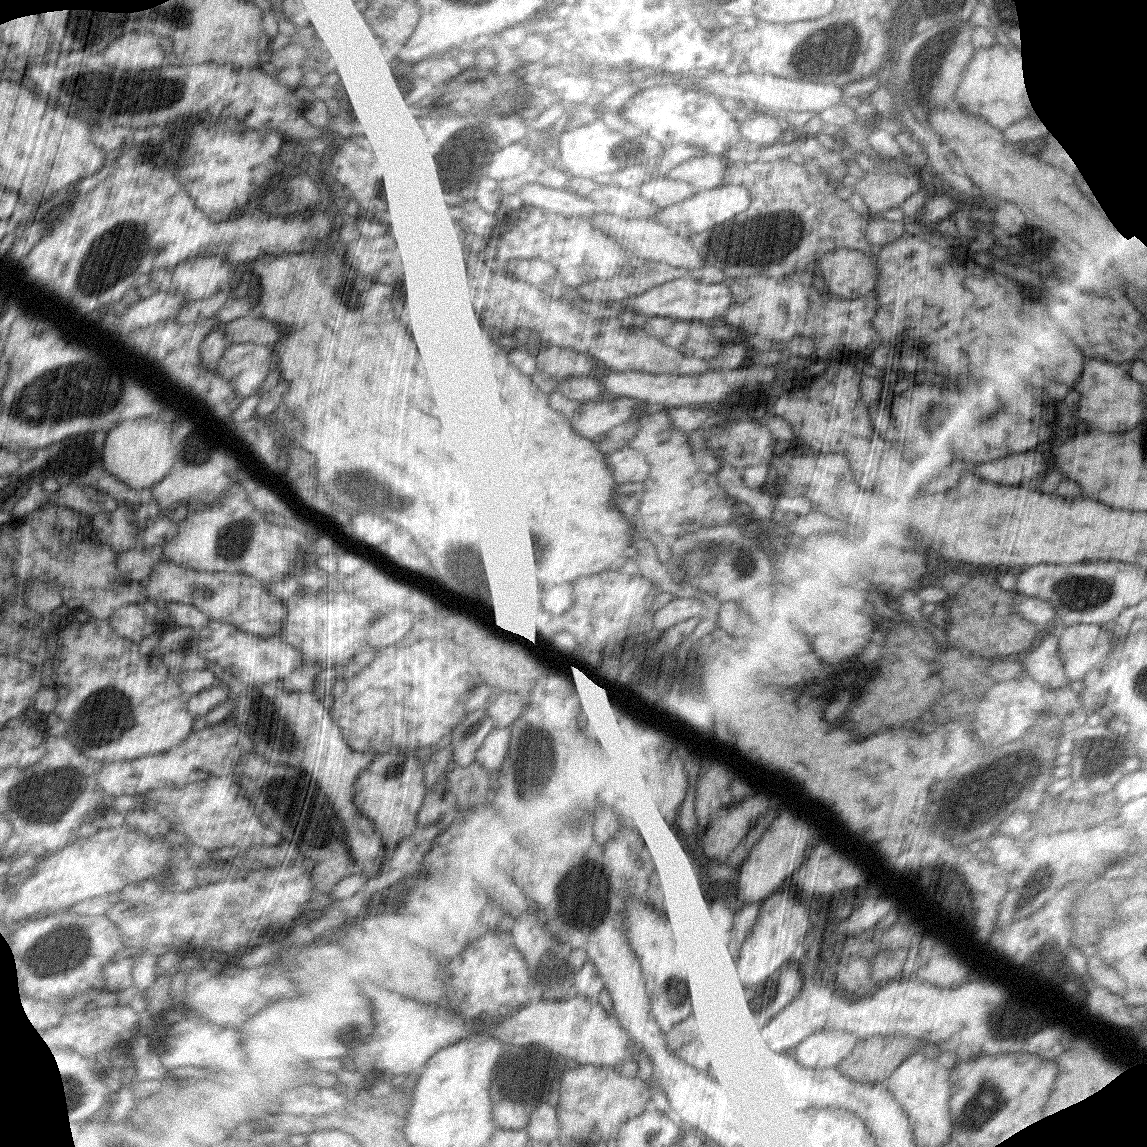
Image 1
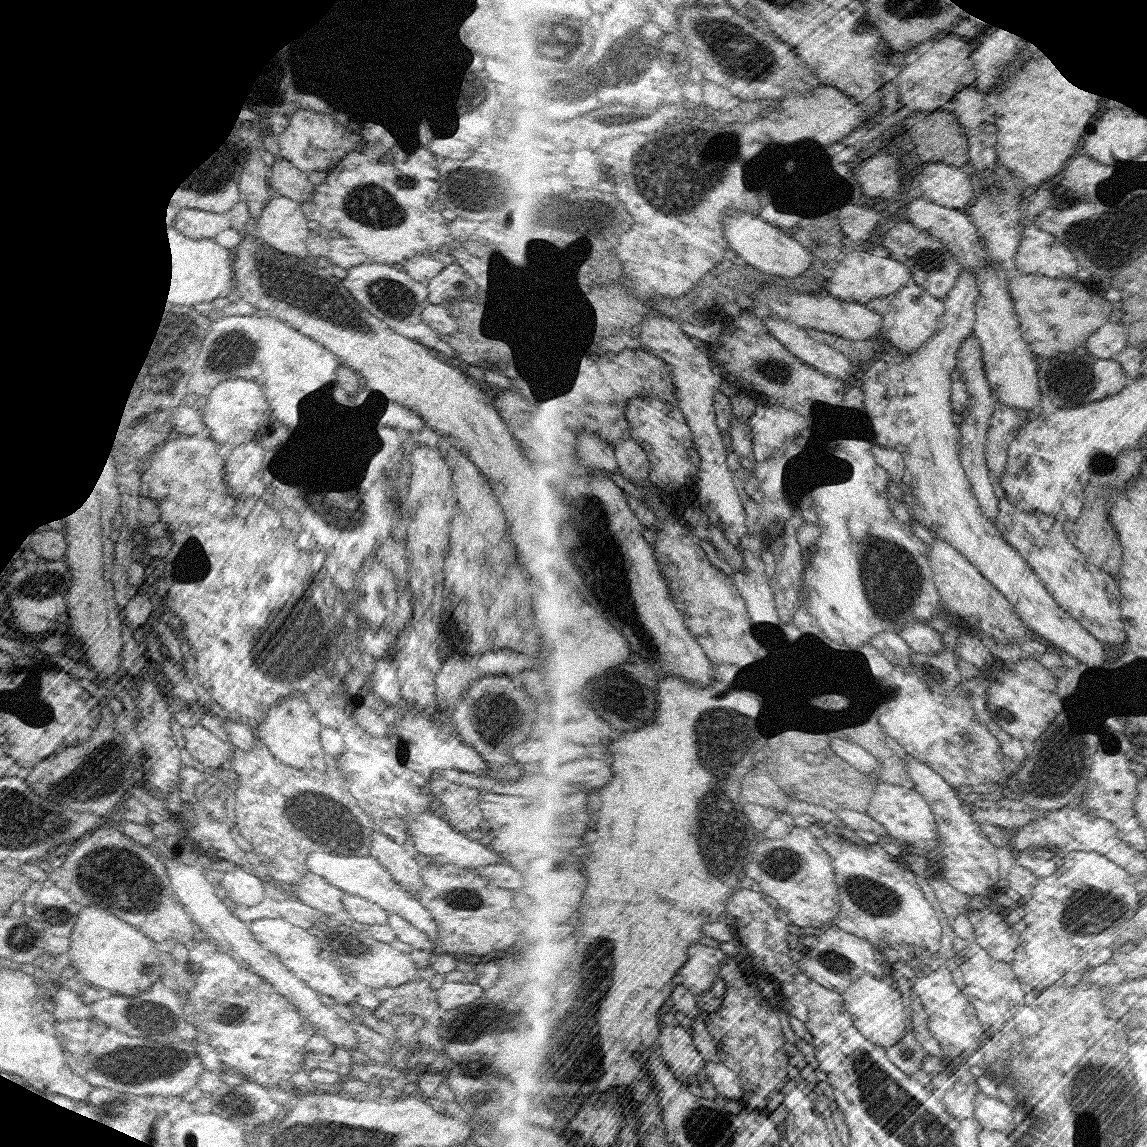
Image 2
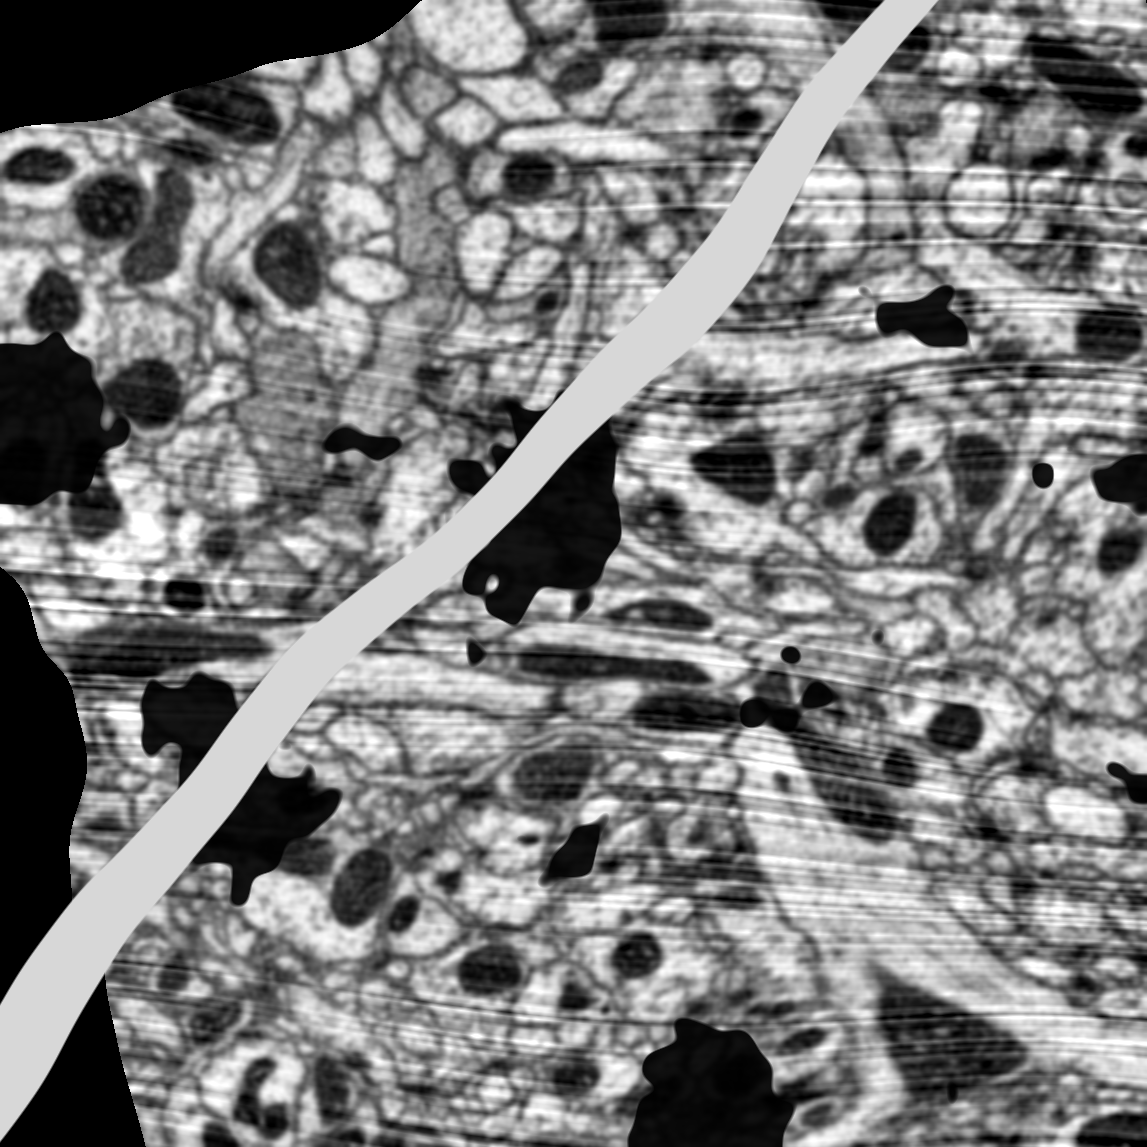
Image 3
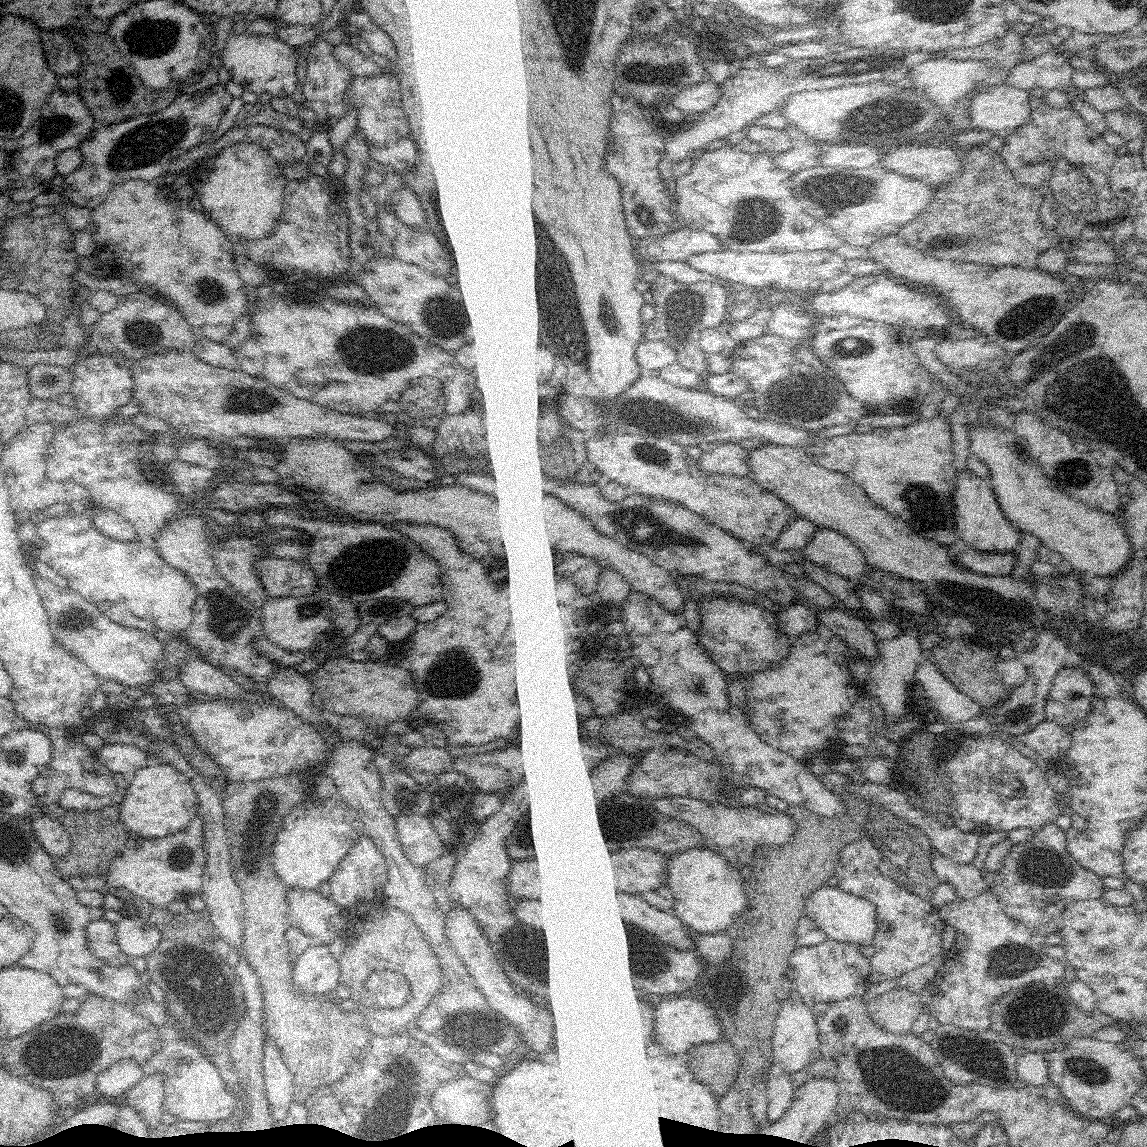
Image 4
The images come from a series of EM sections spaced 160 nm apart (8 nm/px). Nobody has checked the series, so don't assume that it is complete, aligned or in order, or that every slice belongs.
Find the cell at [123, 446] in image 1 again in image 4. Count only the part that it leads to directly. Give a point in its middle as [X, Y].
[243, 189]

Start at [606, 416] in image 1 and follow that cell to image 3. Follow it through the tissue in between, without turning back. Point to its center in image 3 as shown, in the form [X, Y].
[721, 776]

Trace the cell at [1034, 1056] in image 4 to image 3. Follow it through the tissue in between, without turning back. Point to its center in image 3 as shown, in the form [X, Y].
[106, 139]

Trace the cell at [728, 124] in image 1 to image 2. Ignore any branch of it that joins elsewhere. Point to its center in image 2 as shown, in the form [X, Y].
[293, 943]

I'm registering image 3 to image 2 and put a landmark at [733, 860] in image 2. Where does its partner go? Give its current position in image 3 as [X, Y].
[868, 795]

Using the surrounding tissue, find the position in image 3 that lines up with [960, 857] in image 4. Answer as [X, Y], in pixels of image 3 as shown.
[233, 371]

